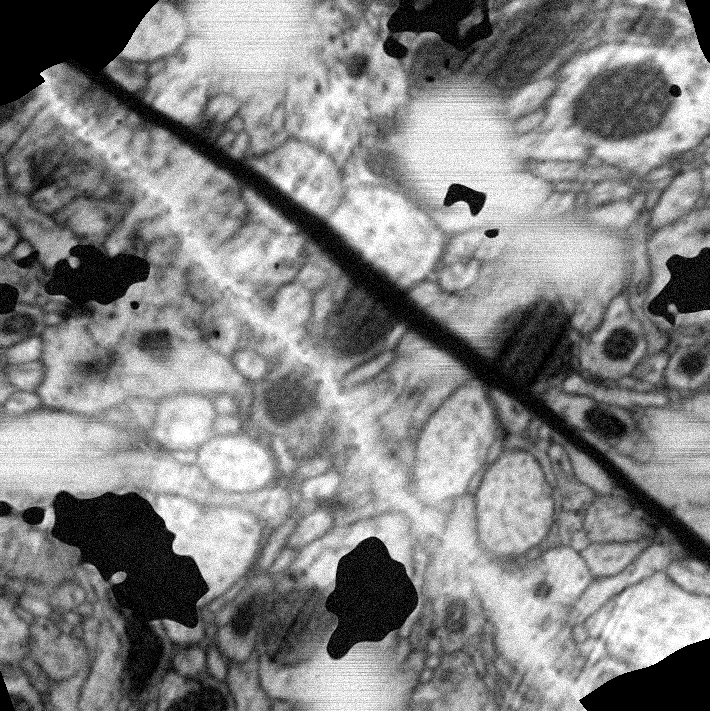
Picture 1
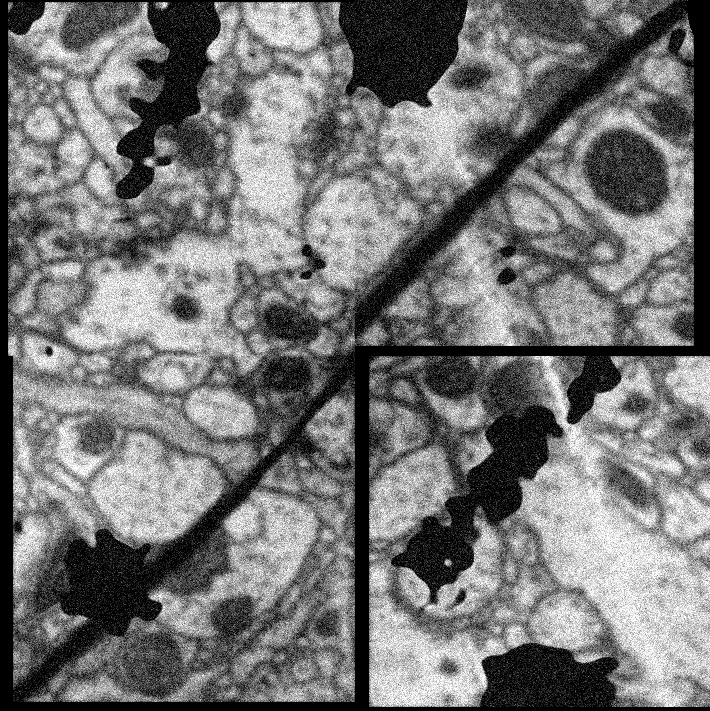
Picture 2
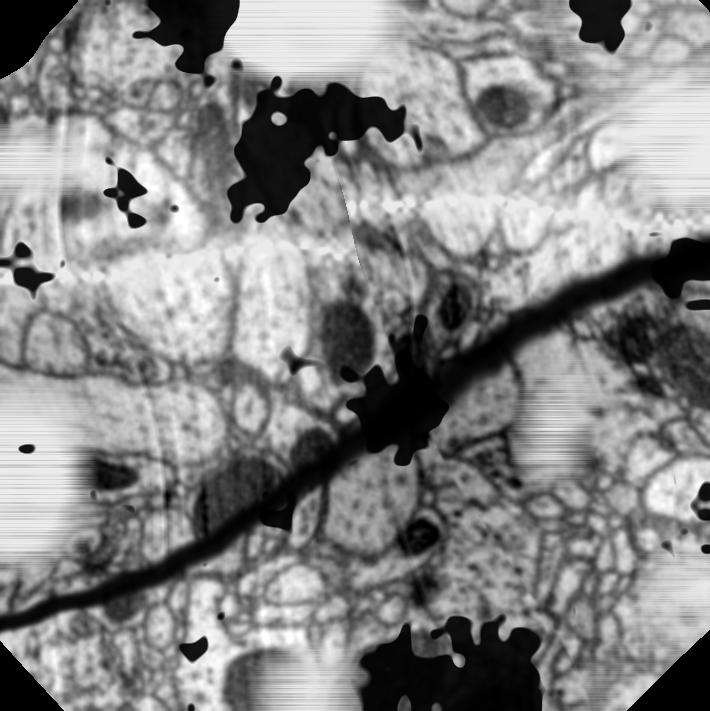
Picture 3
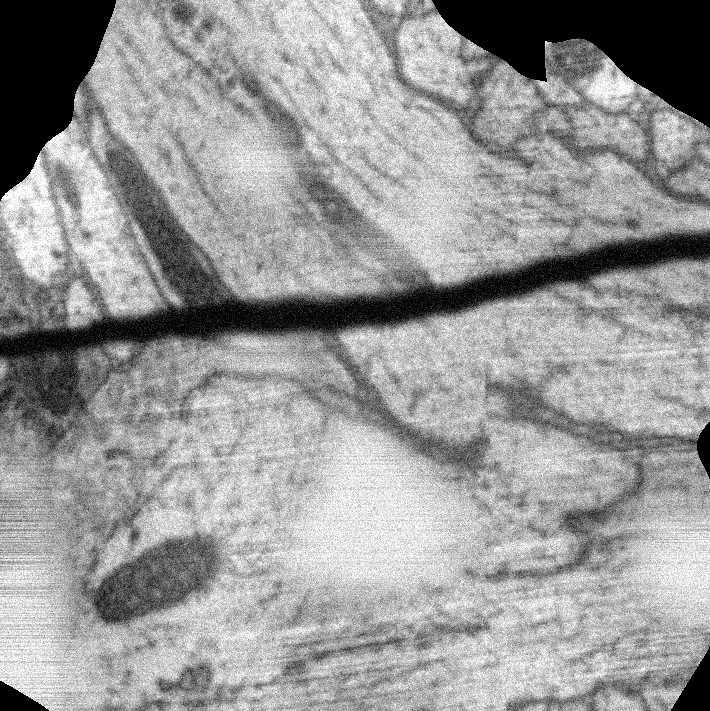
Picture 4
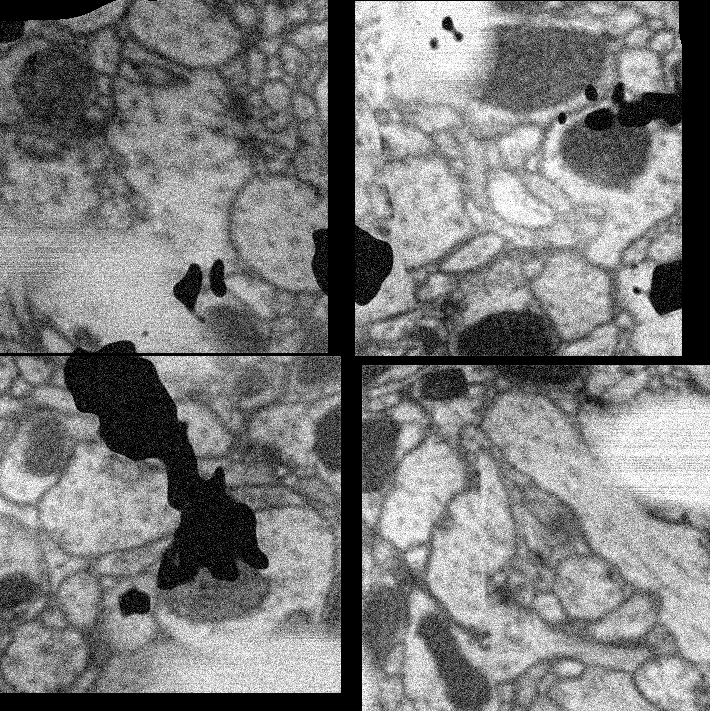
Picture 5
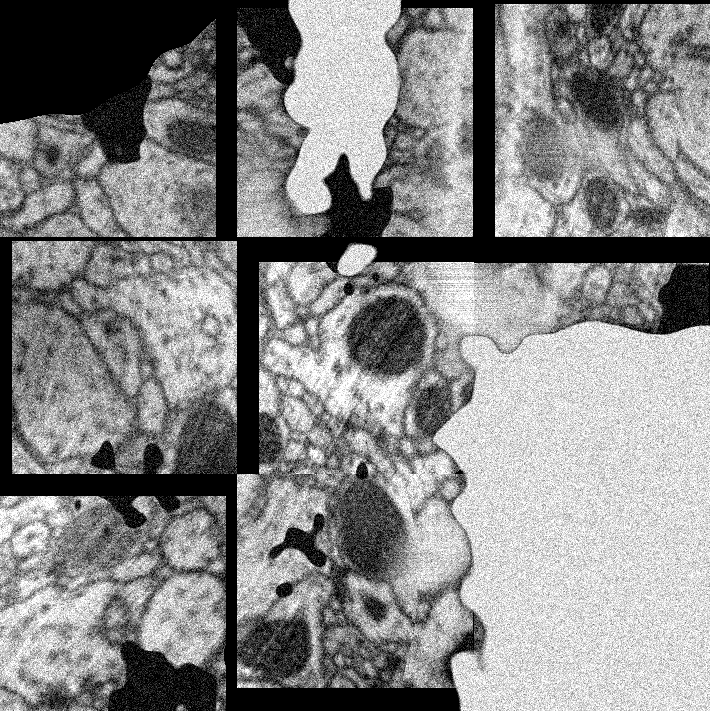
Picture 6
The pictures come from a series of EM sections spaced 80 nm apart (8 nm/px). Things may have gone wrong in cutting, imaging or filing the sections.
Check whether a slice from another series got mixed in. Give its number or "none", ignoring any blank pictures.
4

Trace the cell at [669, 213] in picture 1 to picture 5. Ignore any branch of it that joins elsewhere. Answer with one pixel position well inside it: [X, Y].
[669, 247]

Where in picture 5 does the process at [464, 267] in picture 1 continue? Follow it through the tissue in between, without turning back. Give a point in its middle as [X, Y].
[440, 284]

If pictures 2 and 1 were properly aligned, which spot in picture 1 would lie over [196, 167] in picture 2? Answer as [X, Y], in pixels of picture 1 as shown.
[129, 199]

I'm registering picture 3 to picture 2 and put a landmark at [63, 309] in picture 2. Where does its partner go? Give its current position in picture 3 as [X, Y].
[622, 197]

